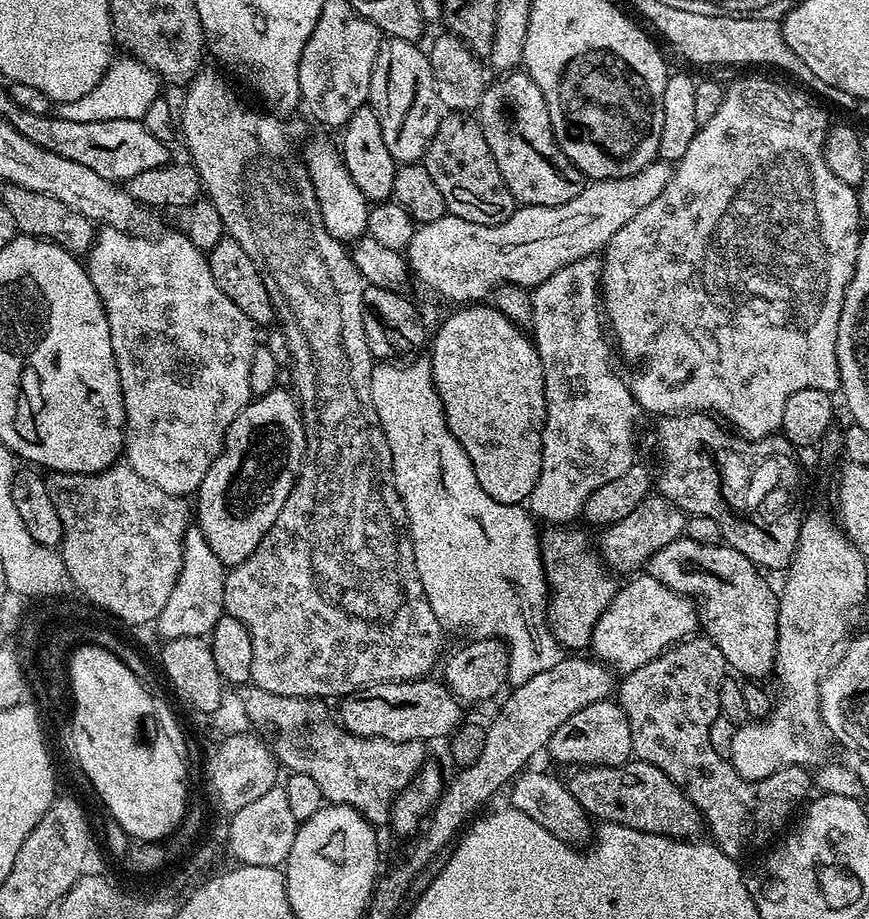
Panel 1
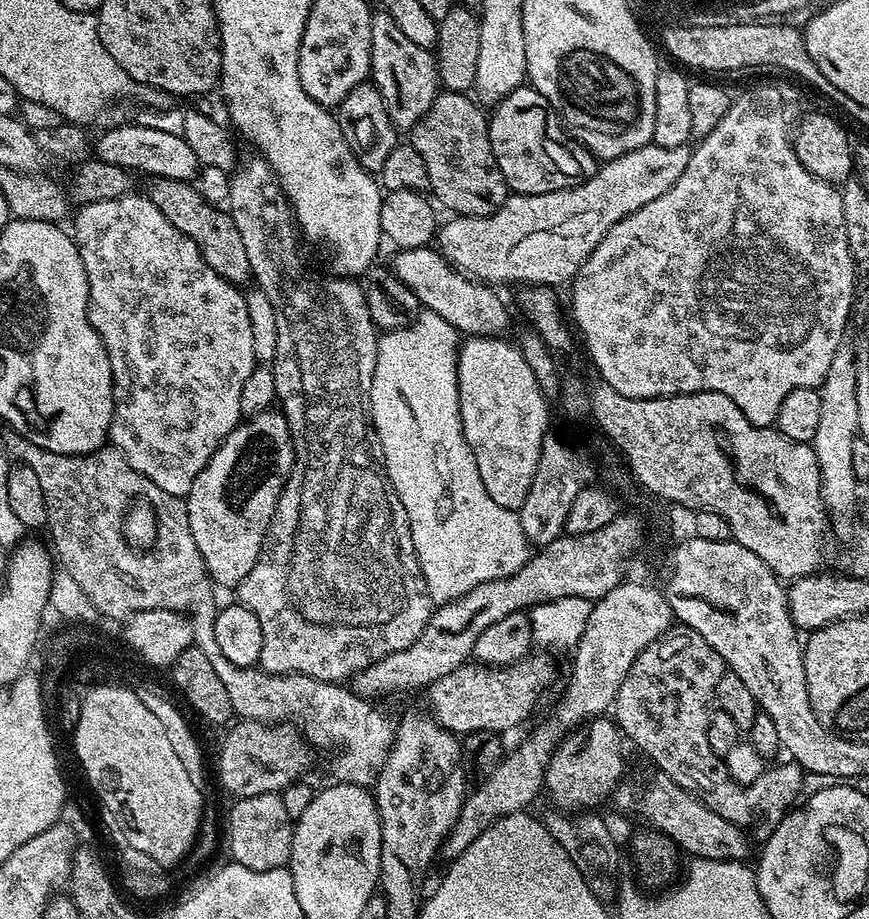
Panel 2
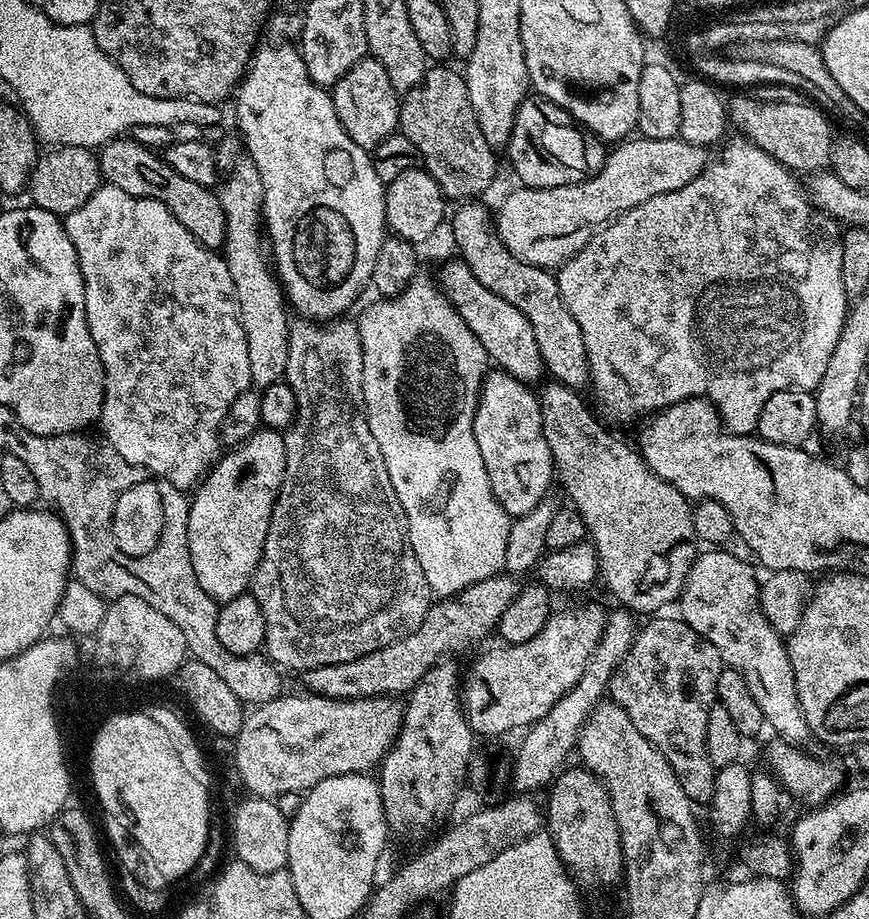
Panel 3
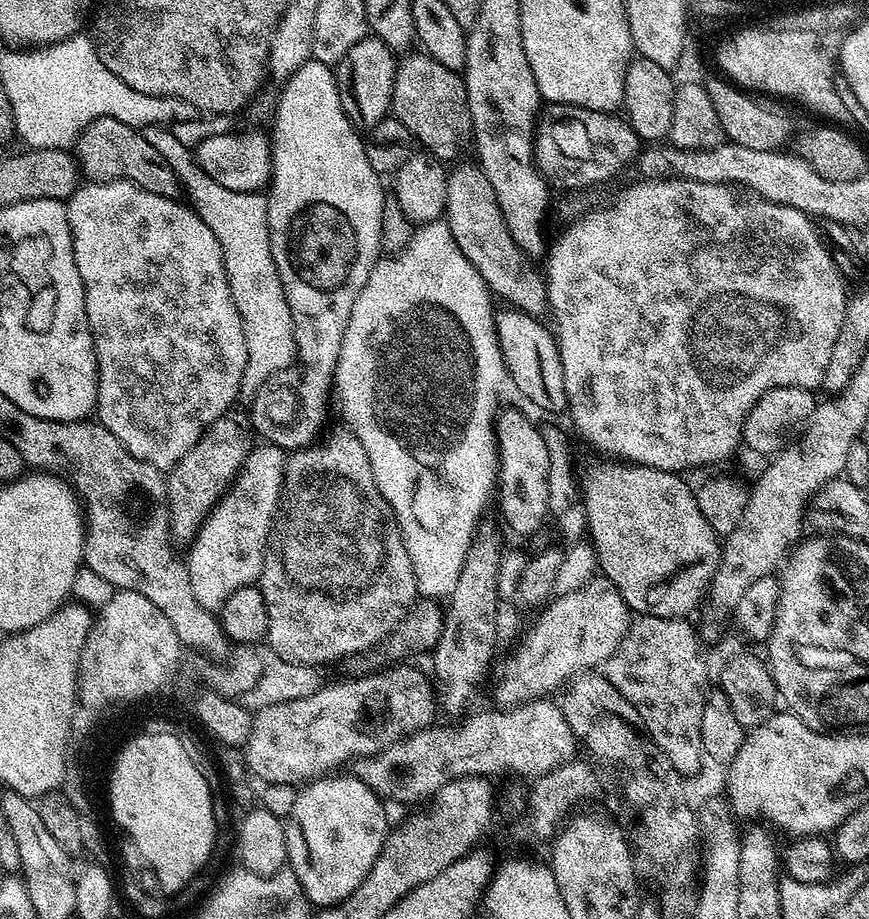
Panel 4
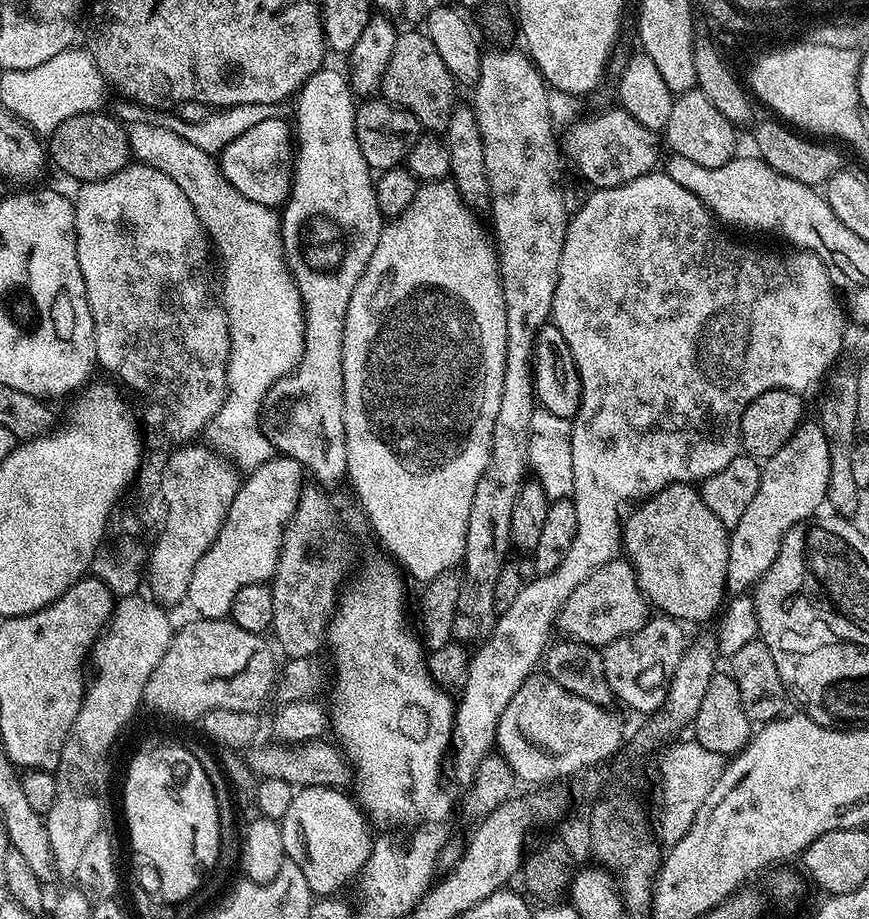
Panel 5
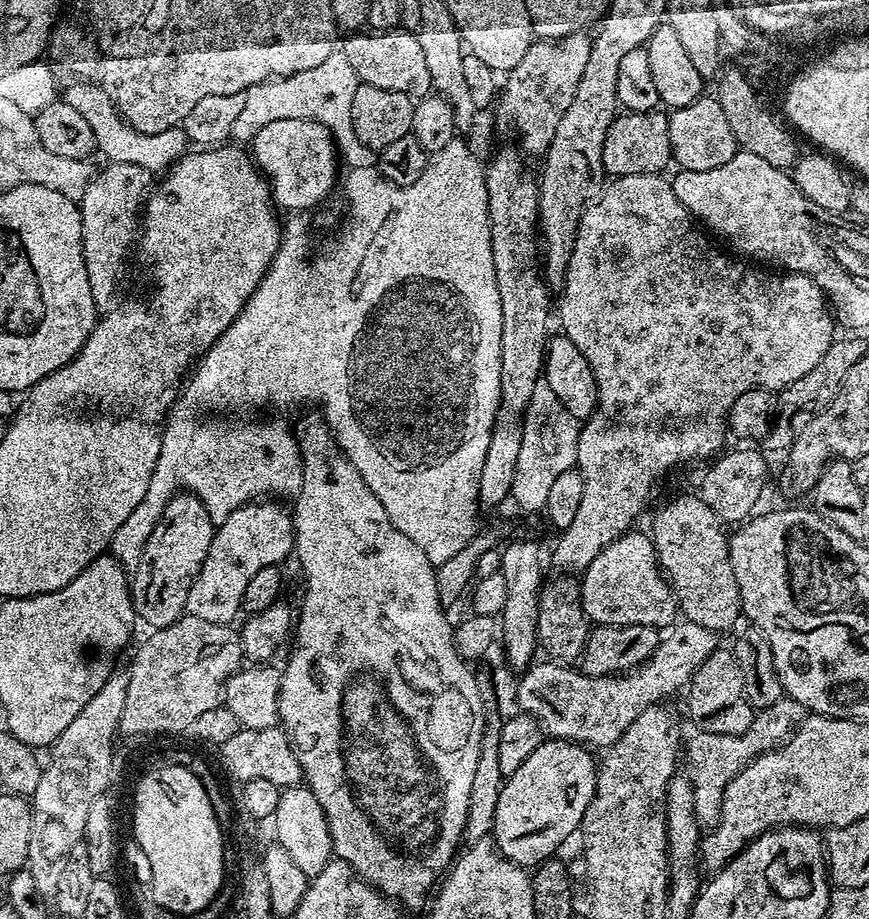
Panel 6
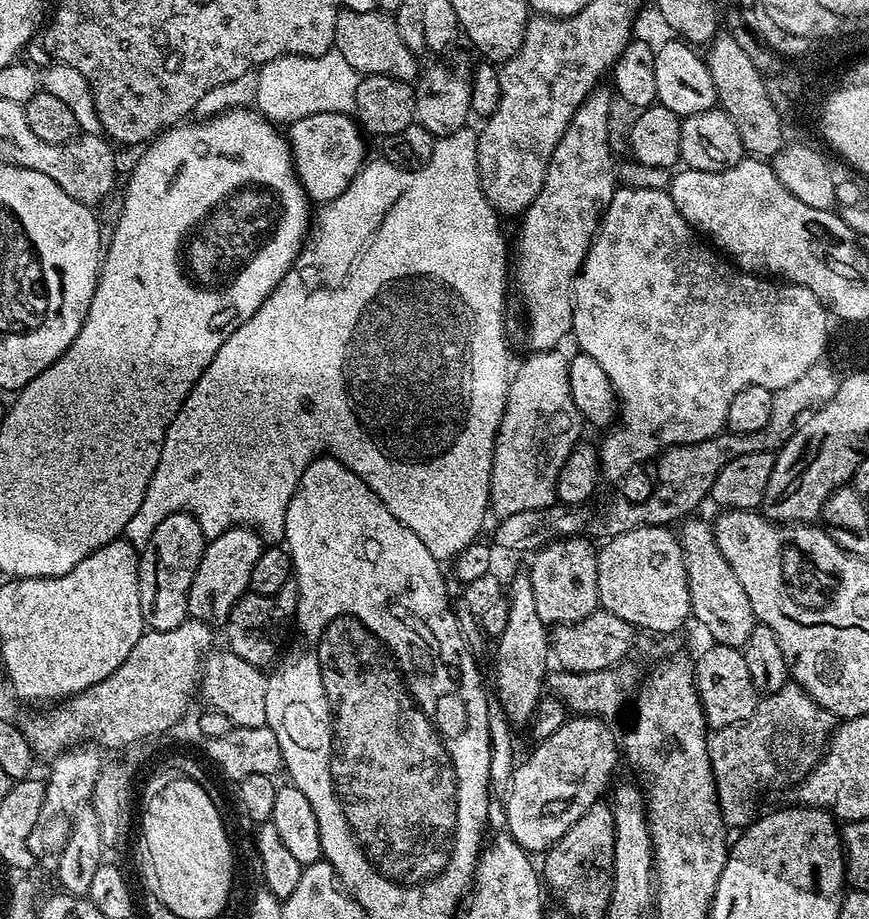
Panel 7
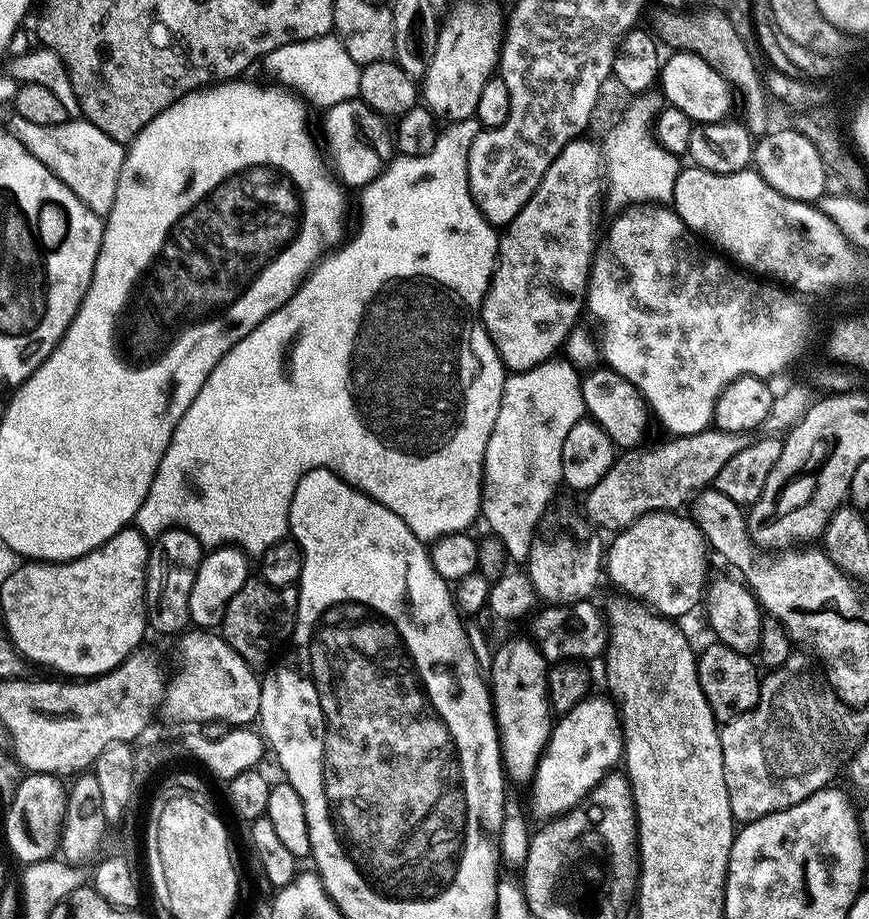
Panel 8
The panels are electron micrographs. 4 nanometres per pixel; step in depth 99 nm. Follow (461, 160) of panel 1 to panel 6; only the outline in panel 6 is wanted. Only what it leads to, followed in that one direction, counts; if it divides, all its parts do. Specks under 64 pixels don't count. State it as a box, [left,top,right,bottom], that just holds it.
[342,26,433,98]

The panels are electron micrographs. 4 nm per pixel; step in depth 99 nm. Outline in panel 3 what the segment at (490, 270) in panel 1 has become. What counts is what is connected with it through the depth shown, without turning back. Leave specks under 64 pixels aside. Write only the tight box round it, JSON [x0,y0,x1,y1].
[494,136,710,270]

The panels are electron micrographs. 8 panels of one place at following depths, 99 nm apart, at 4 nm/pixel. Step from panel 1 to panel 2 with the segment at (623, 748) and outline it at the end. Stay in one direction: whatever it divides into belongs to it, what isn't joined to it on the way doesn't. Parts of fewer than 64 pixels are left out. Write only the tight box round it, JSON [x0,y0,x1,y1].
[544,718,625,810]

